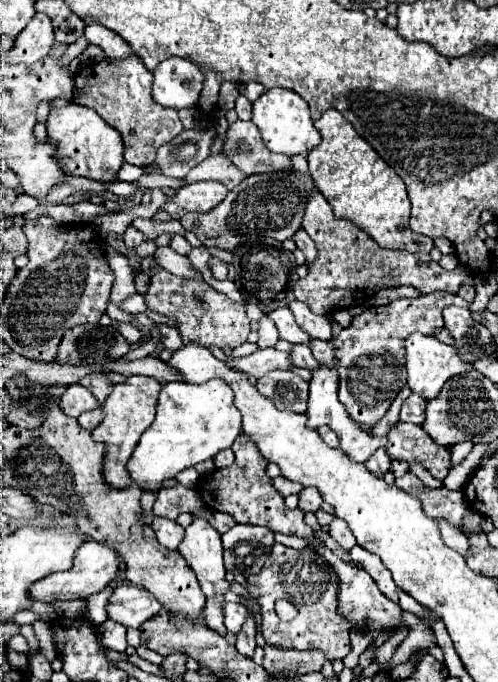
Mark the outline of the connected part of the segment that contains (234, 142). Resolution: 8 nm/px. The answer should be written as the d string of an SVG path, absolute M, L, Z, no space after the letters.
M237 120L227 128L221 154L225 154L245 174L275 172L291 166L289 156L269 152L261 142L257 126L243 120Z

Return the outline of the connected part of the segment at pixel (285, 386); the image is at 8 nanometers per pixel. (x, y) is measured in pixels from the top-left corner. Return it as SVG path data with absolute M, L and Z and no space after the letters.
M271 372L257 380L257 388L279 410L289 410L289 412L307 410L309 384L295 372Z

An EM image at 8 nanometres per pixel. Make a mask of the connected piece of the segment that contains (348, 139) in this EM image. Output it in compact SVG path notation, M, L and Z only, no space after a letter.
M327 110L315 128L321 134L321 144L315 146L309 156L309 174L315 180L317 190L327 198L337 218L347 218L371 236L379 246L407 252L429 252L433 240L415 234L409 228L411 202L403 180L389 168L389 164L351 128L351 124L337 112Z

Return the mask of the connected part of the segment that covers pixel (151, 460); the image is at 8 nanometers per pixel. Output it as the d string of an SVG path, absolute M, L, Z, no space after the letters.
M209 380L205 384L167 382L159 392L157 416L153 424L141 434L133 456L127 462L129 476L139 482L139 488L157 492L167 478L191 468L219 450L231 448L241 434L241 412L233 404L233 392L223 380Z

